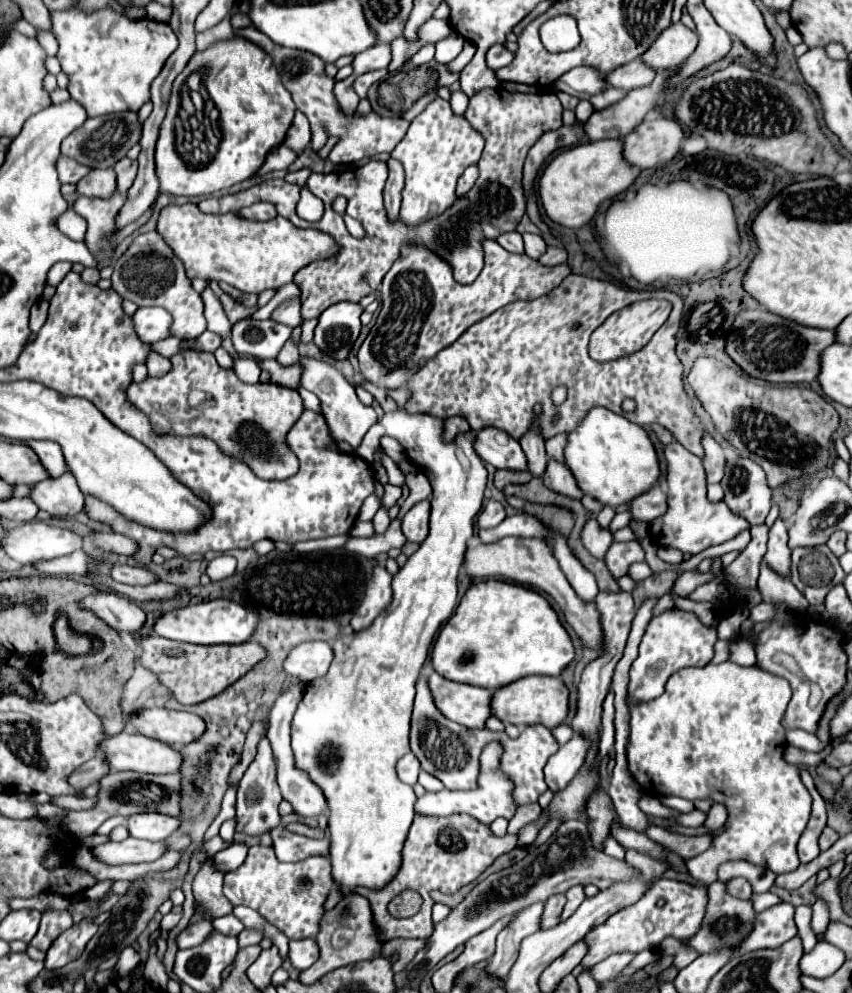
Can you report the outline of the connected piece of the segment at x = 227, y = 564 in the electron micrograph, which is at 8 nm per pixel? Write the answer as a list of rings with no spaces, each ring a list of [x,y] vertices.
[[[221,555],[221,557],[215,557],[213,561],[209,561],[207,565],[207,575],[211,577],[211,581],[221,581],[229,575],[235,573],[235,557],[231,555]]]

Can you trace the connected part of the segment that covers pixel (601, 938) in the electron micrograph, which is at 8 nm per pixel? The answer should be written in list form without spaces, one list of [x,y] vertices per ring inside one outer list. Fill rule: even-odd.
[[[661,879],[661,881],[653,883],[653,887],[641,897],[641,901],[637,901],[633,907],[623,909],[621,913],[615,913],[603,925],[599,925],[597,929],[587,933],[585,941],[589,945],[589,953],[583,957],[581,965],[585,969],[589,969],[615,953],[633,953],[635,955],[645,949],[659,953],[665,937],[689,941],[701,929],[705,911],[707,911],[707,901],[709,901],[709,897],[707,897],[705,887],[691,887],[687,883],[679,883],[679,881],[671,881],[671,879]],[[661,897],[665,897],[665,901],[667,901],[665,907],[655,907],[657,899],[661,899]]]

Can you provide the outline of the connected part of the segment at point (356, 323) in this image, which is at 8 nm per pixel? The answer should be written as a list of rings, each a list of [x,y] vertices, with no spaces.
[[[335,303],[319,315],[315,327],[315,345],[335,357],[347,359],[353,341],[359,337],[363,307],[359,303]]]

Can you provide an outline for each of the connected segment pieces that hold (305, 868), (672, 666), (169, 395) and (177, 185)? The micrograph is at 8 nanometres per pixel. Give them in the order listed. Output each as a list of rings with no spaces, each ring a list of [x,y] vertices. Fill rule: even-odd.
[[[253,845],[243,865],[225,875],[223,893],[233,905],[245,905],[255,909],[263,919],[275,925],[289,939],[313,937],[323,917],[323,903],[333,887],[329,869],[329,857],[311,855],[297,863],[281,863],[273,847]]]
[[[671,609],[655,617],[643,635],[643,641],[639,645],[639,657],[633,661],[629,671],[629,685],[627,685],[629,701],[635,703],[651,701],[663,693],[667,679],[675,671],[683,667],[707,665],[713,657],[715,641],[717,641],[717,631],[713,627],[703,625],[695,613]]]
[[[181,351],[173,359],[173,369],[163,377],[147,377],[143,383],[131,383],[127,397],[137,405],[149,419],[155,431],[175,433],[175,435],[205,435],[213,439],[225,453],[235,455],[249,463],[253,473],[267,481],[283,481],[299,471],[297,457],[285,445],[285,435],[295,425],[299,413],[303,411],[303,401],[295,389],[287,389],[275,383],[243,383],[233,371],[217,365],[213,353],[203,351]]]
[[[239,35],[215,41],[203,51],[197,51],[187,67],[177,75],[171,91],[171,101],[167,107],[167,115],[159,127],[159,139],[155,145],[155,171],[159,177],[159,193],[169,195],[185,195],[185,197],[209,197],[215,191],[229,189],[235,183],[241,183],[257,173],[257,169],[263,165],[265,155],[283,143],[287,129],[291,127],[293,115],[297,107],[293,103],[291,93],[281,83],[279,71],[273,65],[273,59],[259,47],[253,45],[249,39],[243,39]],[[201,67],[207,67],[205,87],[209,91],[209,97],[213,105],[209,109],[193,109],[191,113],[183,109],[183,85],[187,77],[193,71],[201,71]]]

